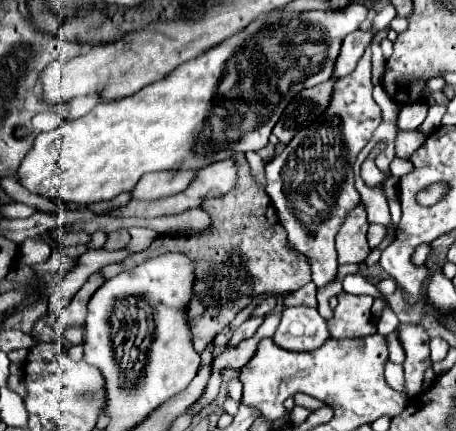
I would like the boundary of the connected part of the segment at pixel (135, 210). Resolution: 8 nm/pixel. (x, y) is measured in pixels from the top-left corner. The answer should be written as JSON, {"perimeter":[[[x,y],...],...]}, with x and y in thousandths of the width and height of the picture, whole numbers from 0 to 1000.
{"perimeter":[[[511,367],[502,371],[485,371],[480,381],[463,381],[454,390],[441,390],[428,408],[428,418],[414,427],[410,441],[384,450],[384,455],[371,455],[371,459],[357,459],[357,464],[340,464],[340,469],[305,469],[305,464],[287,464],[279,478],[261,483],[257,492],[248,497],[265,497],[265,501],[300,501],[300,506],[336,506],[336,501],[357,501],[357,497],[393,497],[393,492],[406,492],[414,483],[428,483],[428,478],[441,478],[445,464],[454,459],[480,459],[489,450],[498,450],[507,436],[515,436],[520,427],[520,381]]]}

